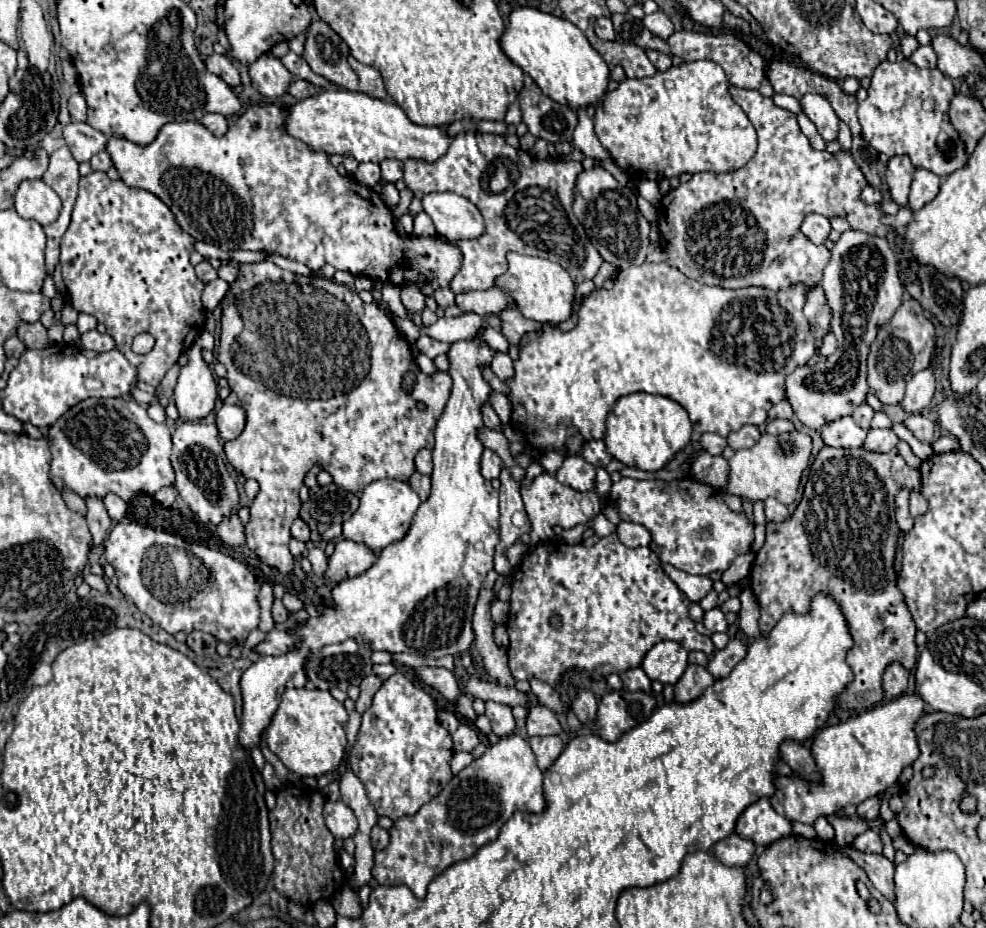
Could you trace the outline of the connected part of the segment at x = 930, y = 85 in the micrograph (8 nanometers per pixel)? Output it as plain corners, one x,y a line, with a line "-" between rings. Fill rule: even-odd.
885,60
875,68
875,74
871,76
867,98
859,102
857,118
861,124
861,136
877,152
887,154
889,158
907,154
915,168
931,170
939,178
949,176
961,170
969,160
965,142
951,126
947,116
949,100
953,94
955,88
951,78
943,76
939,68
921,70
909,60
-
927,98
935,100
935,108
929,112
923,108

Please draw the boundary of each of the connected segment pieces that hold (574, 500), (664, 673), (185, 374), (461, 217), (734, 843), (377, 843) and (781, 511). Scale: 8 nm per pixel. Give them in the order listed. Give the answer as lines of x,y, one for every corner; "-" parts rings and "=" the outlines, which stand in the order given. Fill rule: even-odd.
547,472
537,476
531,484
521,486
521,496
523,496
523,504
525,504
525,510
527,510
529,522
531,522
529,536
531,536
533,546
539,546
543,542
553,540
553,528
555,526
561,526
561,528
567,530
567,528
573,528
573,526
589,520
579,508
579,494
573,488
559,484
555,480
555,476
547,474
=
671,640
659,642
645,654
641,668
651,680
675,684
687,668
687,650
679,648
679,644
=
193,344
187,350
189,362
181,368
173,390
173,402
181,420
203,420
217,400
217,382
211,366
201,358
201,348
=
455,192
423,196
423,210
431,216
437,234
447,240
477,240
485,234
485,220
479,208
=
731,834
727,840
721,840
715,844
715,856
727,866
745,866
751,856
755,854
755,842
741,838
737,834
=
375,826
375,828
371,830
373,850
383,850
383,848
389,846
389,842
391,842
391,838
389,838
389,832
387,832
387,830
383,830
383,828
379,828
379,826
=
775,498
765,500
765,516
769,522
785,522
789,518
789,510

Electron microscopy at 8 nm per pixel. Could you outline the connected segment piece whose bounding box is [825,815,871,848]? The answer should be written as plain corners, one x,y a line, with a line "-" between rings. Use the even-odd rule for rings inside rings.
835,815
825,816
825,818
827,818
827,822
834,828
834,842
841,846
841,848
843,848
843,846
849,846
859,834
863,834
865,830
871,828
871,824
865,822
865,820
861,820
861,818
853,820
853,818

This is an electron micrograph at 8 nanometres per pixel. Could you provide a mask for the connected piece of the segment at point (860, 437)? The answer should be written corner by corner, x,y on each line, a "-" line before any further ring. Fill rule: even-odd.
841,418
835,422
829,422
821,428
821,438
827,446
835,446
835,448
861,448
865,438
867,438
867,430
863,430
861,426
855,424
853,418

